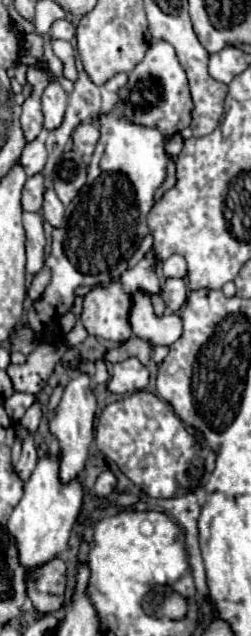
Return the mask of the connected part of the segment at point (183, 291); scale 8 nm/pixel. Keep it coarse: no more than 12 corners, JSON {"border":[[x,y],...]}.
{"border":[[166,279],[162,299],[178,313],[188,299],[184,279]]}

